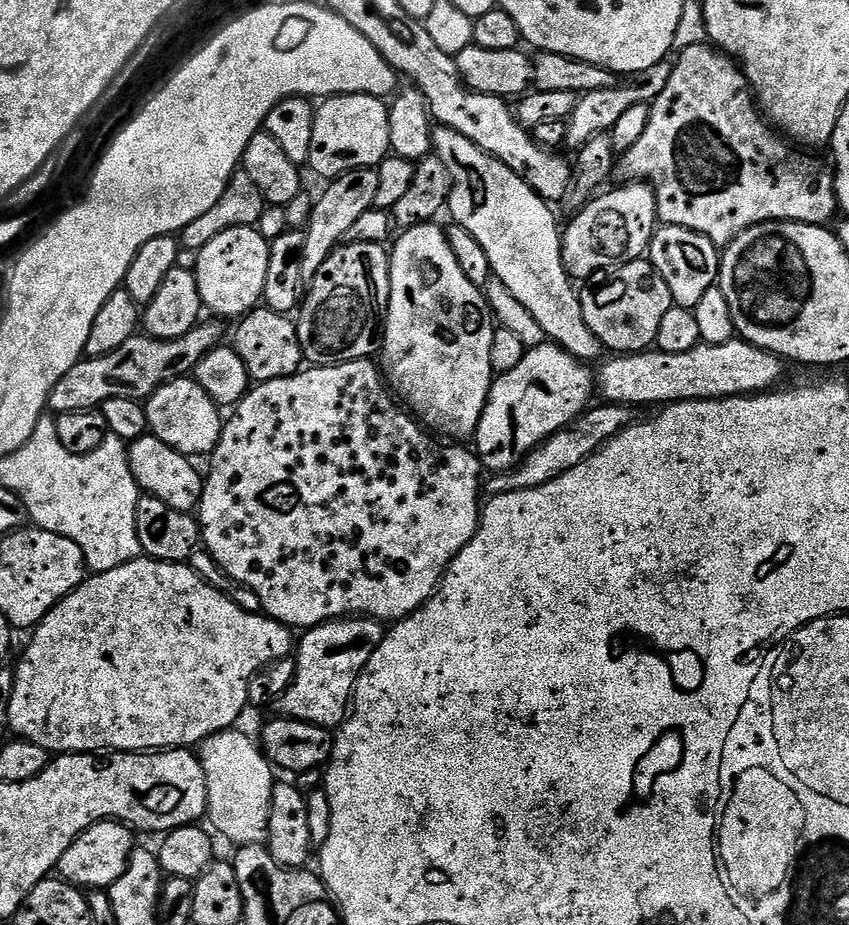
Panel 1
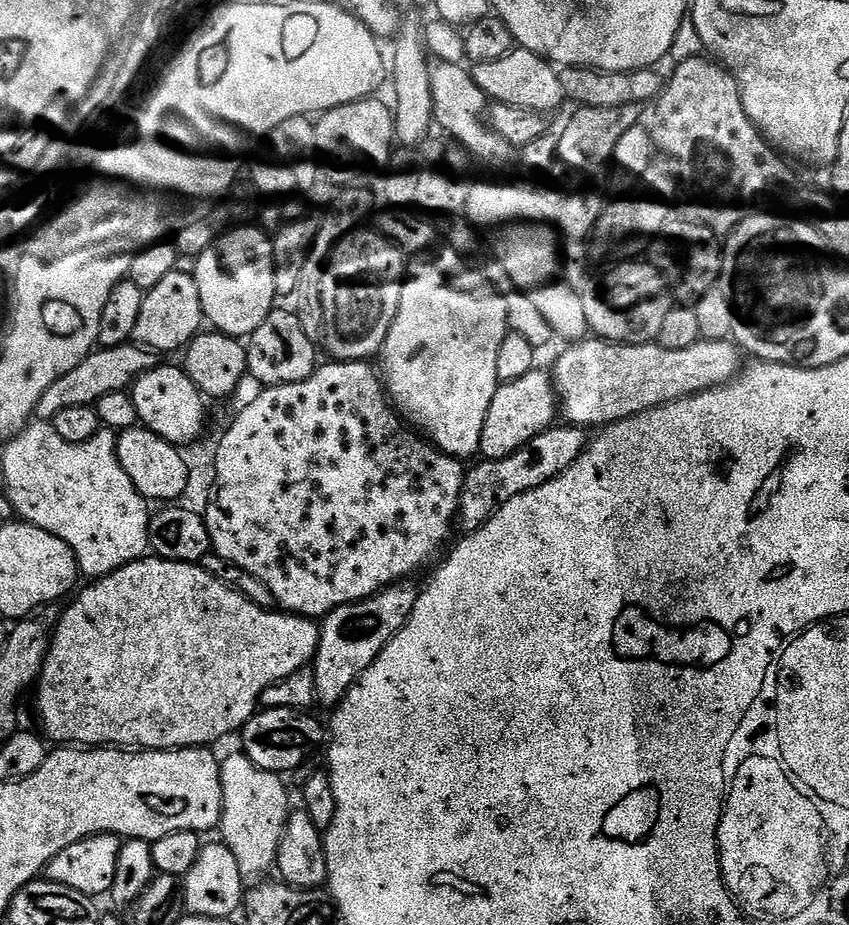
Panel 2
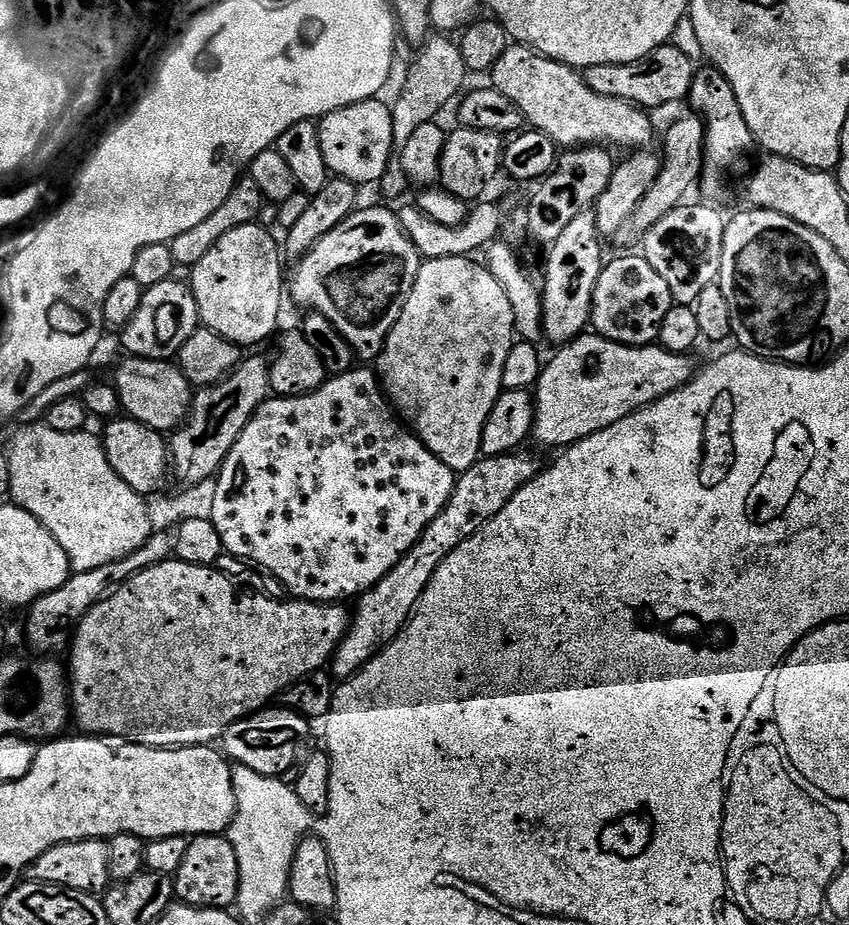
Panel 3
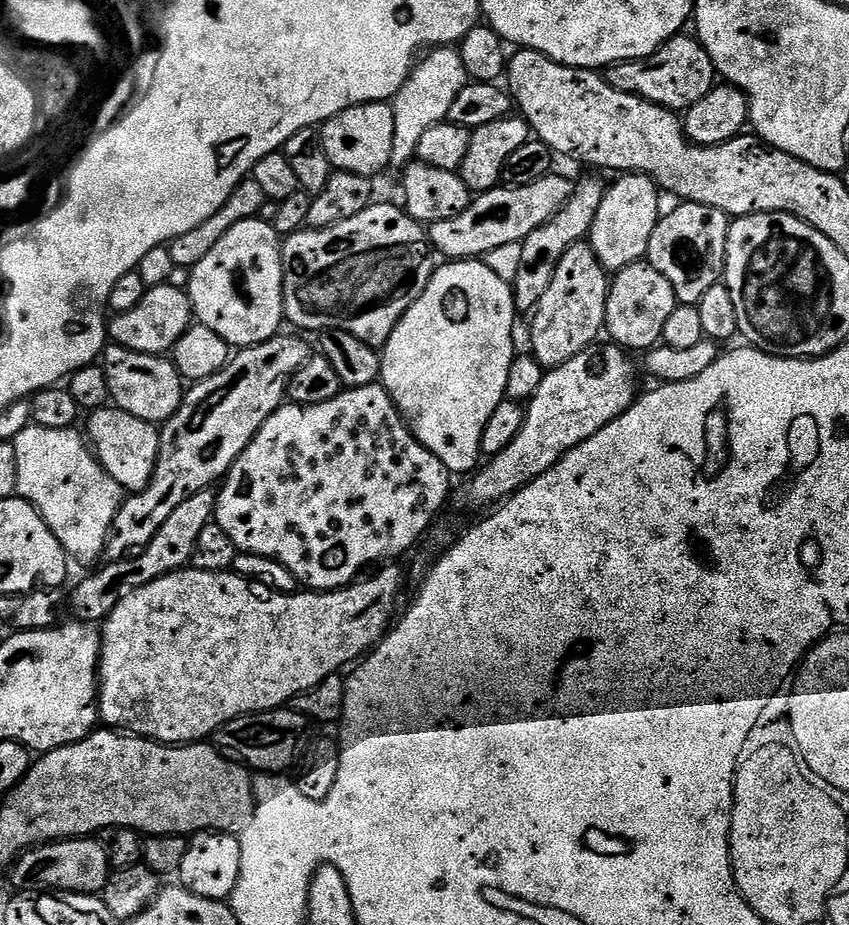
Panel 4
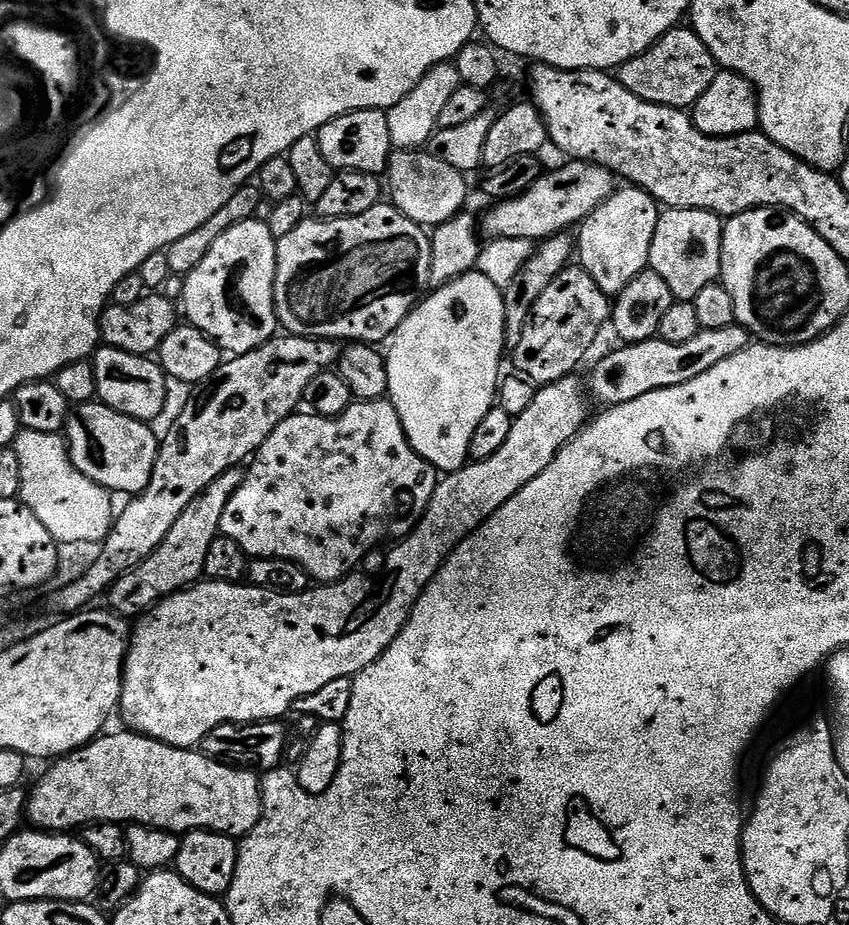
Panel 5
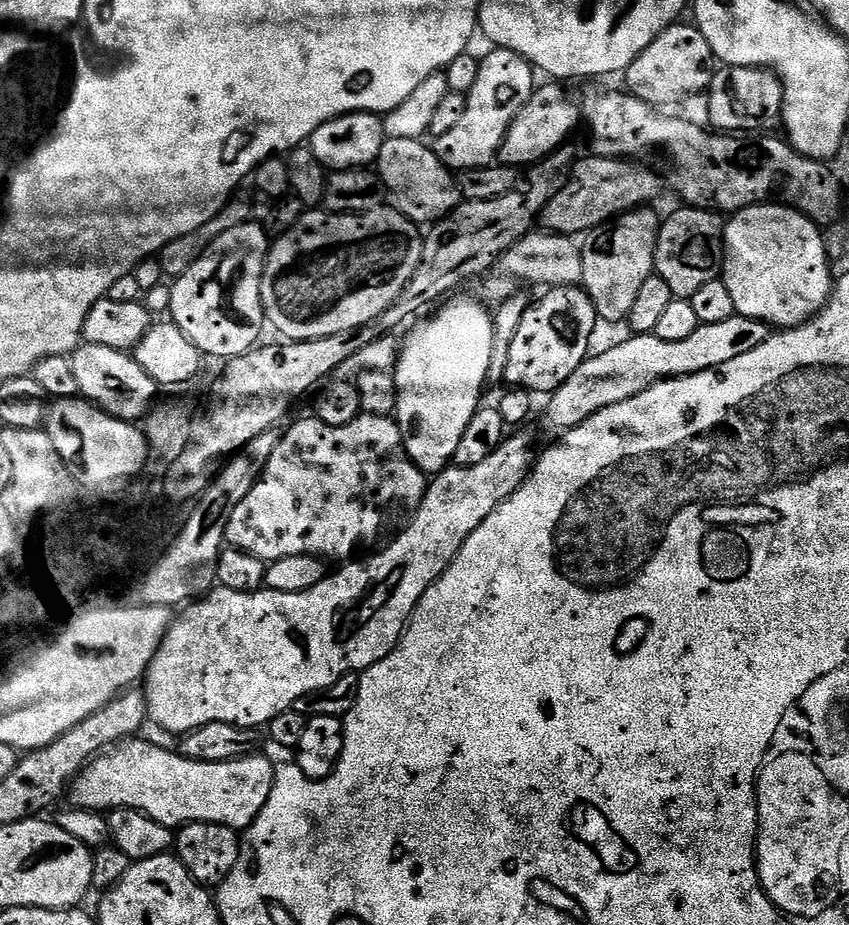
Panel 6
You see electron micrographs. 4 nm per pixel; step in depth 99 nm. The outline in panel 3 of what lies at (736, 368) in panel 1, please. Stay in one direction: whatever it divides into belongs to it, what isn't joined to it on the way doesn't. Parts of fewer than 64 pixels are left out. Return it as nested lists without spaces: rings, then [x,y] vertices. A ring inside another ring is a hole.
[[[599,334],[581,335],[571,344],[563,345],[552,361],[543,365],[540,381],[534,389],[534,440],[548,448],[563,450],[579,440],[585,440],[598,430],[614,426],[622,418],[641,408],[647,408],[656,400],[662,400],[670,392],[677,392],[683,384],[689,384],[694,375],[692,356],[667,352],[659,346],[633,346],[619,344]]]

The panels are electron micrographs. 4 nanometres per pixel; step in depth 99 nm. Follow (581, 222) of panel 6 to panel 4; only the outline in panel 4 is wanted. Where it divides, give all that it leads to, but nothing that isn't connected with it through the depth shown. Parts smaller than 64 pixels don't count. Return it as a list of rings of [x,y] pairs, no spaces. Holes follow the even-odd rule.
[[[556,175],[543,176],[542,179],[530,182],[521,188],[497,186],[491,188],[488,192],[479,193],[472,203],[468,205],[468,208],[462,210],[462,214],[458,214],[458,218],[446,218],[442,222],[434,222],[427,225],[426,231],[429,244],[439,255],[441,252],[444,255],[443,259],[448,262],[484,258],[487,257],[490,250],[494,250],[498,246],[519,244],[521,240],[526,239],[534,230],[538,230],[538,226],[542,226],[547,220],[550,220],[552,215],[559,210],[572,193],[573,181],[571,179],[567,180],[564,176]]]

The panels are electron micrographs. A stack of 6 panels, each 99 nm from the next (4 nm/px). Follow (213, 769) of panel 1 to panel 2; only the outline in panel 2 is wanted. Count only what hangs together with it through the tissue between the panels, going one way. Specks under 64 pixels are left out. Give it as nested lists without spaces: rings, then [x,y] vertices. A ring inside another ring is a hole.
[[[243,754],[223,757],[220,777],[224,809],[220,815],[218,832],[224,835],[221,836],[223,844],[231,850],[234,858],[238,858],[238,870],[244,875],[245,881],[259,881],[276,867],[276,855],[290,815],[289,789],[277,773],[262,770]]]

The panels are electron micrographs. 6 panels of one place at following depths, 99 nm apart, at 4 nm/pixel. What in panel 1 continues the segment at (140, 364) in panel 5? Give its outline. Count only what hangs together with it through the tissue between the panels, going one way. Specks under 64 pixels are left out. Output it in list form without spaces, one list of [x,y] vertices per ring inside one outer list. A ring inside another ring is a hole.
[[[195,378],[160,385],[159,390],[148,397],[144,409],[148,415],[151,435],[157,436],[162,442],[166,442],[166,446],[178,450],[184,456],[207,457],[218,446],[225,425],[222,416],[220,420],[222,409],[212,401],[210,394],[206,394],[206,390],[202,390],[202,386],[198,386]]]

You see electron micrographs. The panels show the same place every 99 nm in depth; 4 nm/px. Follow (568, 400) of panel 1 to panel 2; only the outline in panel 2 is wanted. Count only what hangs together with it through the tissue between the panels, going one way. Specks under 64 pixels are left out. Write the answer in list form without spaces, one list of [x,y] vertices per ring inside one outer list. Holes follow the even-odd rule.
[[[533,370],[522,378],[501,383],[497,387],[482,430],[479,455],[483,459],[506,458],[514,450],[530,442],[530,438],[553,427],[555,420],[552,419],[558,416],[558,397],[553,377],[540,371]]]

